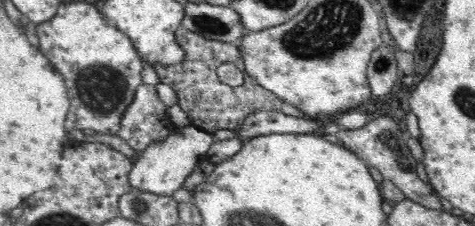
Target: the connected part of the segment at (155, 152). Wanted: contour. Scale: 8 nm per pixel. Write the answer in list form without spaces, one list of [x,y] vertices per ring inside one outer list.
[[[195,126],[178,127],[169,132],[167,138],[161,142],[149,144],[145,151],[137,154],[137,159],[129,175],[130,187],[139,193],[158,194],[169,196],[183,187],[185,180],[194,172],[194,169],[205,158],[209,146],[215,138],[211,133],[198,129]]]

